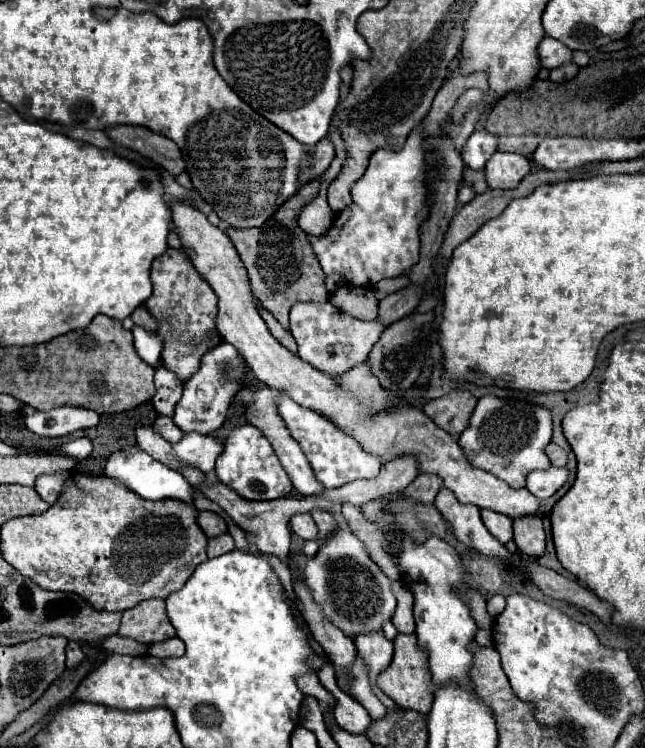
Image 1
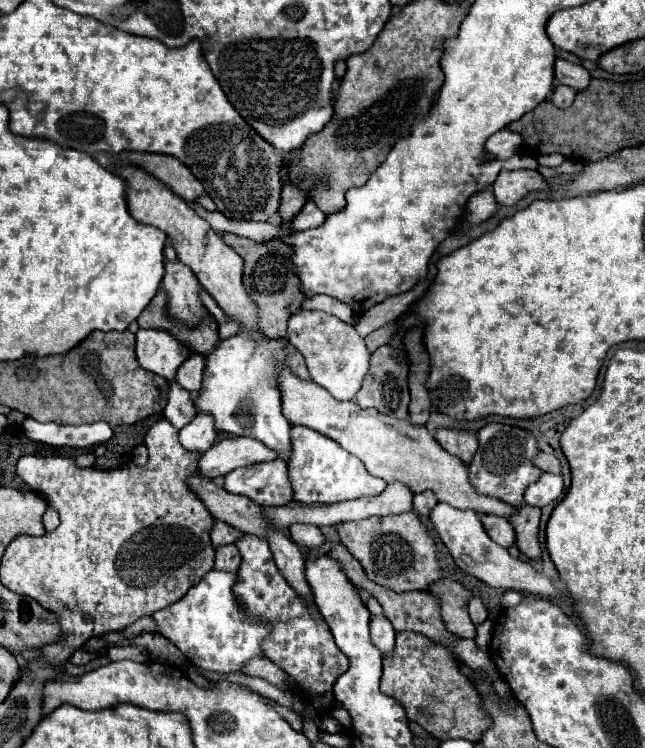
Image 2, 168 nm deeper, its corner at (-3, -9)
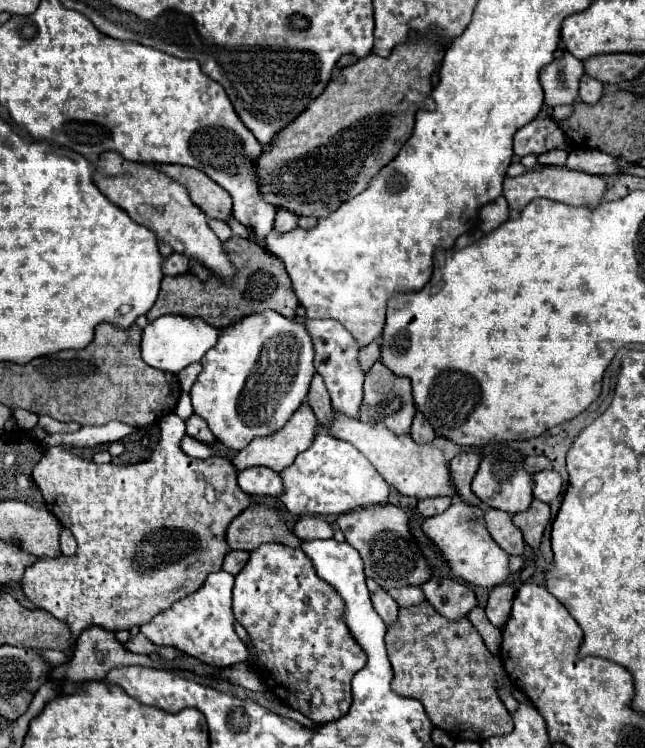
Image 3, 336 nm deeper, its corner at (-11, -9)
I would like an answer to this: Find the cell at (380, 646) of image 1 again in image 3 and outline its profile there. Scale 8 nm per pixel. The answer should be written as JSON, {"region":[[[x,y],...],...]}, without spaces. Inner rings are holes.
{"region":[[[384,589],[372,595],[372,603],[374,603],[376,613],[382,617],[382,621],[384,621],[388,627],[390,627],[392,623],[396,623],[396,619],[398,619],[398,605],[396,605],[396,601],[394,601]]]}

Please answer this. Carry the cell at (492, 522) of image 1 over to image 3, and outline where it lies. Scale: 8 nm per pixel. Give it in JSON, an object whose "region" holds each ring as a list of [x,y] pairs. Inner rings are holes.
{"region":[[[486,509],[486,527],[492,539],[508,553],[508,555],[522,555],[524,539],[522,531],[512,523],[512,515],[500,509]]]}

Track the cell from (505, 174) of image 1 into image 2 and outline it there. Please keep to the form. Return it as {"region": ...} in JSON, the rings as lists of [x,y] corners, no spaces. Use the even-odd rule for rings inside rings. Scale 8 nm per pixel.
{"region":[[[518,169],[518,171],[500,171],[498,179],[492,185],[496,201],[500,205],[516,205],[532,191],[548,191],[546,179],[538,171]]]}

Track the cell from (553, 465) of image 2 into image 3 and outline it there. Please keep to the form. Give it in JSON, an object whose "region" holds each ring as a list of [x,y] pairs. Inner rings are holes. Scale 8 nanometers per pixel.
{"region":[[[534,455],[534,457],[526,457],[526,471],[530,473],[538,473],[538,471],[546,471],[546,469],[554,469],[552,461],[544,455]]]}

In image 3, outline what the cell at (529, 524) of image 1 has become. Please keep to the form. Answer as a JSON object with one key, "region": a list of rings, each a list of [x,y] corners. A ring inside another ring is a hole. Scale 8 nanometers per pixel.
{"region":[[[534,499],[532,505],[526,511],[516,513],[512,517],[516,527],[520,527],[520,531],[524,535],[524,541],[532,549],[540,547],[542,533],[544,533],[544,527],[548,525],[548,519],[550,519],[550,507],[546,503],[540,503],[538,499]]]}

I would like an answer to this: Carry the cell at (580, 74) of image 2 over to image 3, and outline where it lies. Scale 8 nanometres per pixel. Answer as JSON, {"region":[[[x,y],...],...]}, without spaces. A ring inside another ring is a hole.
{"region":[[[584,75],[580,79],[580,99],[584,103],[596,103],[602,95],[602,83],[598,79],[592,79],[590,75]]]}

